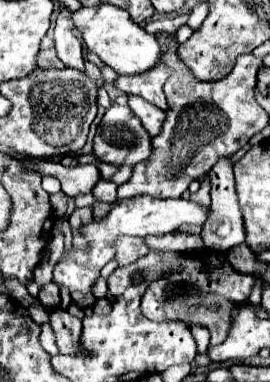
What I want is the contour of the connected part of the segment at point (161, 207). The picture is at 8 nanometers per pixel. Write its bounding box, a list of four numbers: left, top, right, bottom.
[54,194,208,308]

